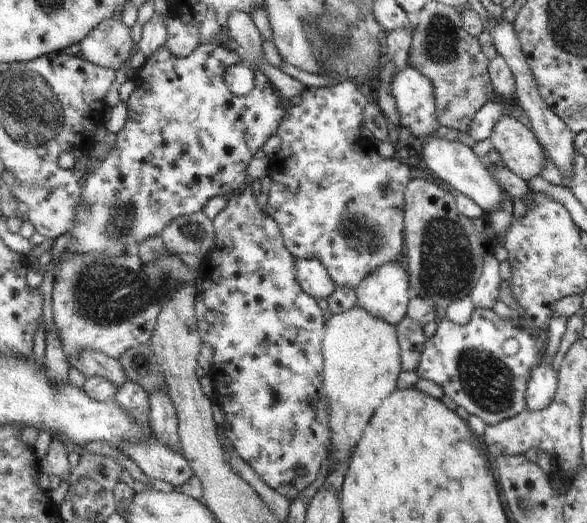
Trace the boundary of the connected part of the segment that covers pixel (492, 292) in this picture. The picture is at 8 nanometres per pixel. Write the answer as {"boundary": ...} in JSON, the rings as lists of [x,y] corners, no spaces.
{"boundary":[[[491,252],[486,253],[483,258],[480,276],[470,289],[468,298],[475,308],[491,309],[498,300],[499,261]]]}

